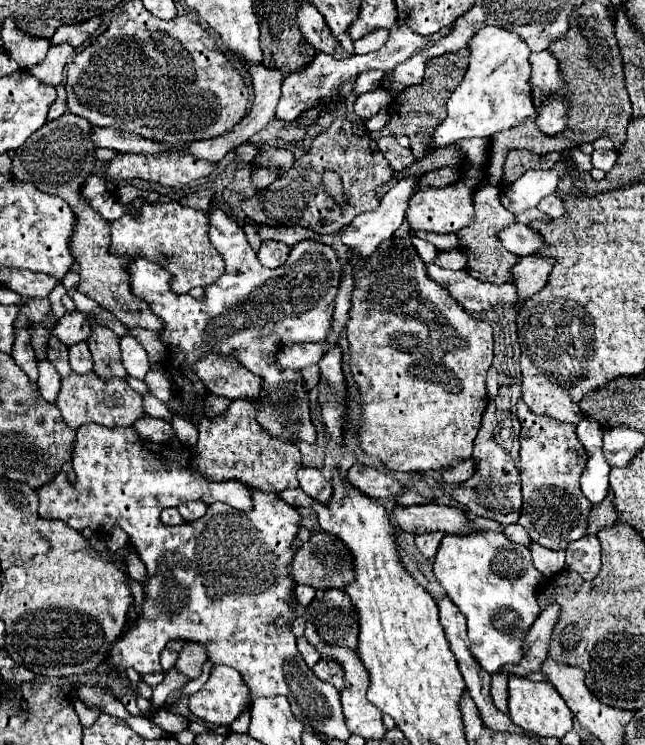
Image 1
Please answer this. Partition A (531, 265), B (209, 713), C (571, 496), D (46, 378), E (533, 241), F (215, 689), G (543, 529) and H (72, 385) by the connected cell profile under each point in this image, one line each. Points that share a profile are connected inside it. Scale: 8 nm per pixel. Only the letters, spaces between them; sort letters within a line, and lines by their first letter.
A
B F
C G
D
E
H

